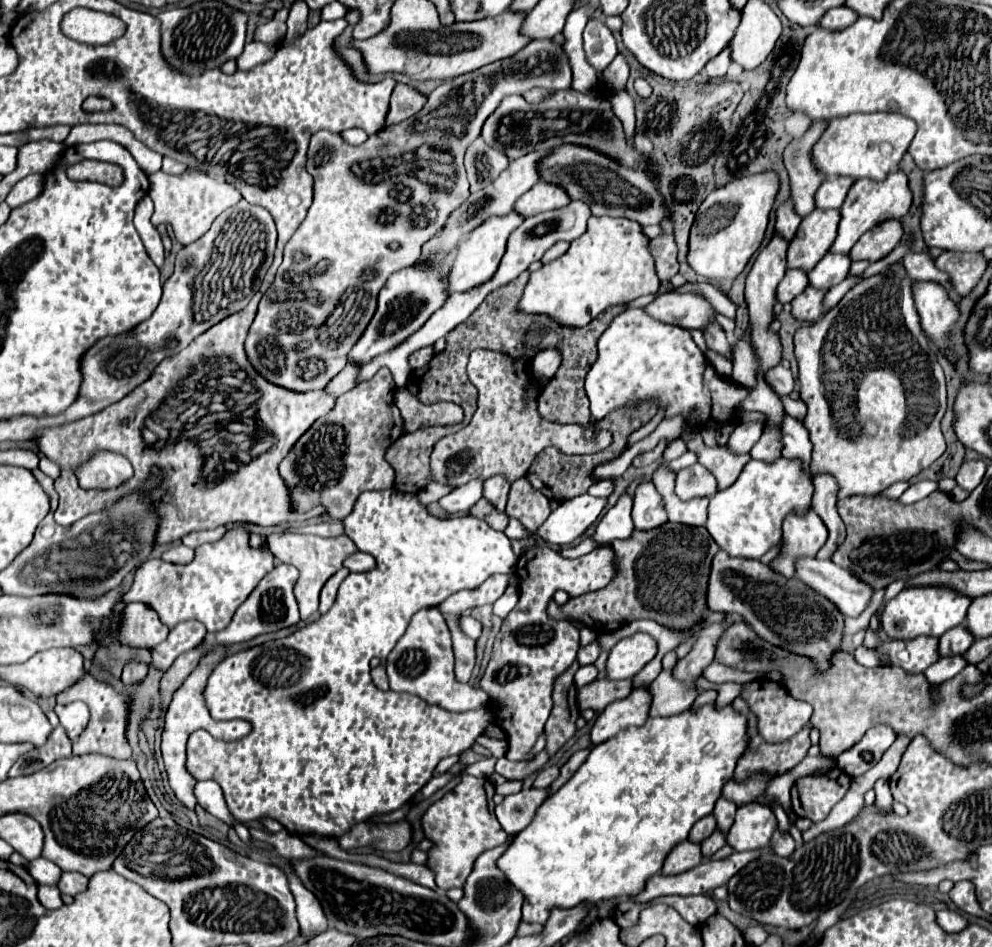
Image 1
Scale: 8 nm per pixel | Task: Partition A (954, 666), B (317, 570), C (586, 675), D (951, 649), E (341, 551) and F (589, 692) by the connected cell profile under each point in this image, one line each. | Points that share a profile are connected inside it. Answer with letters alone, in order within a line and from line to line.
A
B E
C
D
F

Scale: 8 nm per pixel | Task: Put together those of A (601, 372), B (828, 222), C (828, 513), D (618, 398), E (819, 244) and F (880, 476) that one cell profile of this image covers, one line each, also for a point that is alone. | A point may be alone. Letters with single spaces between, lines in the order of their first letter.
A D
B E
C
F

